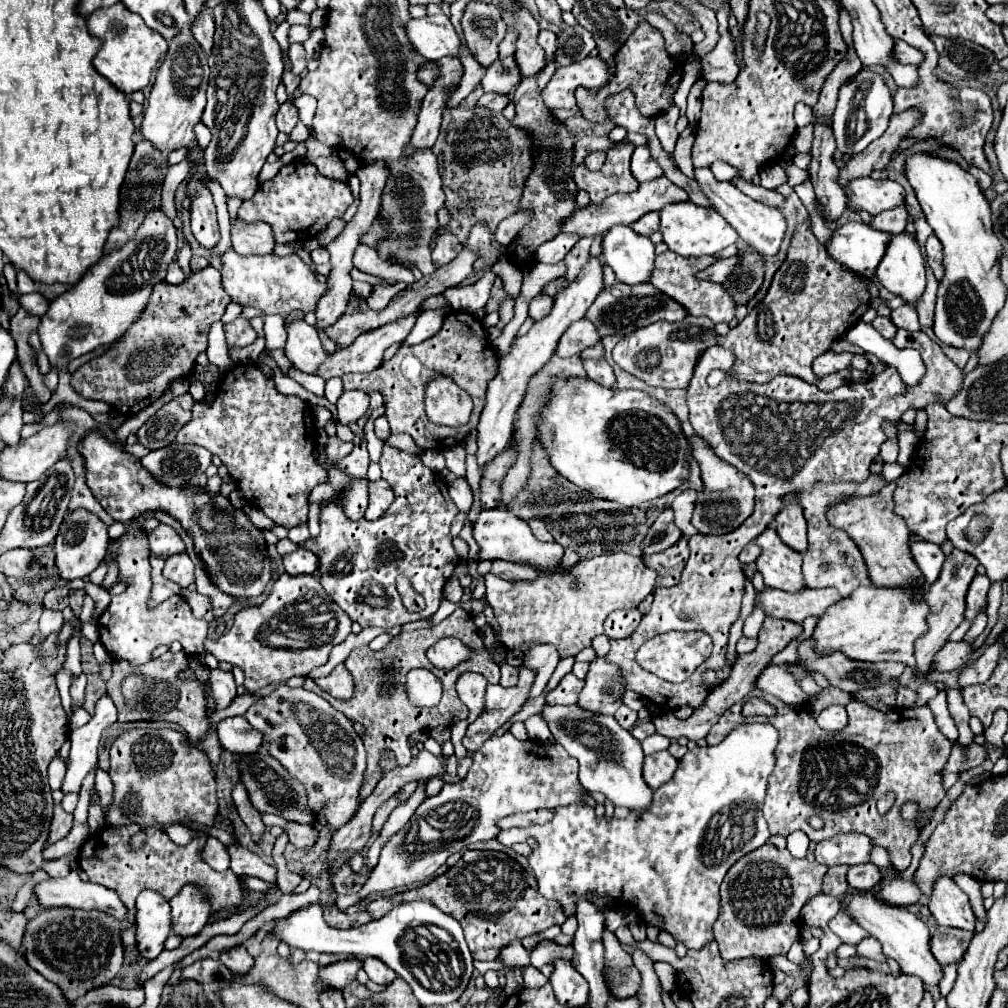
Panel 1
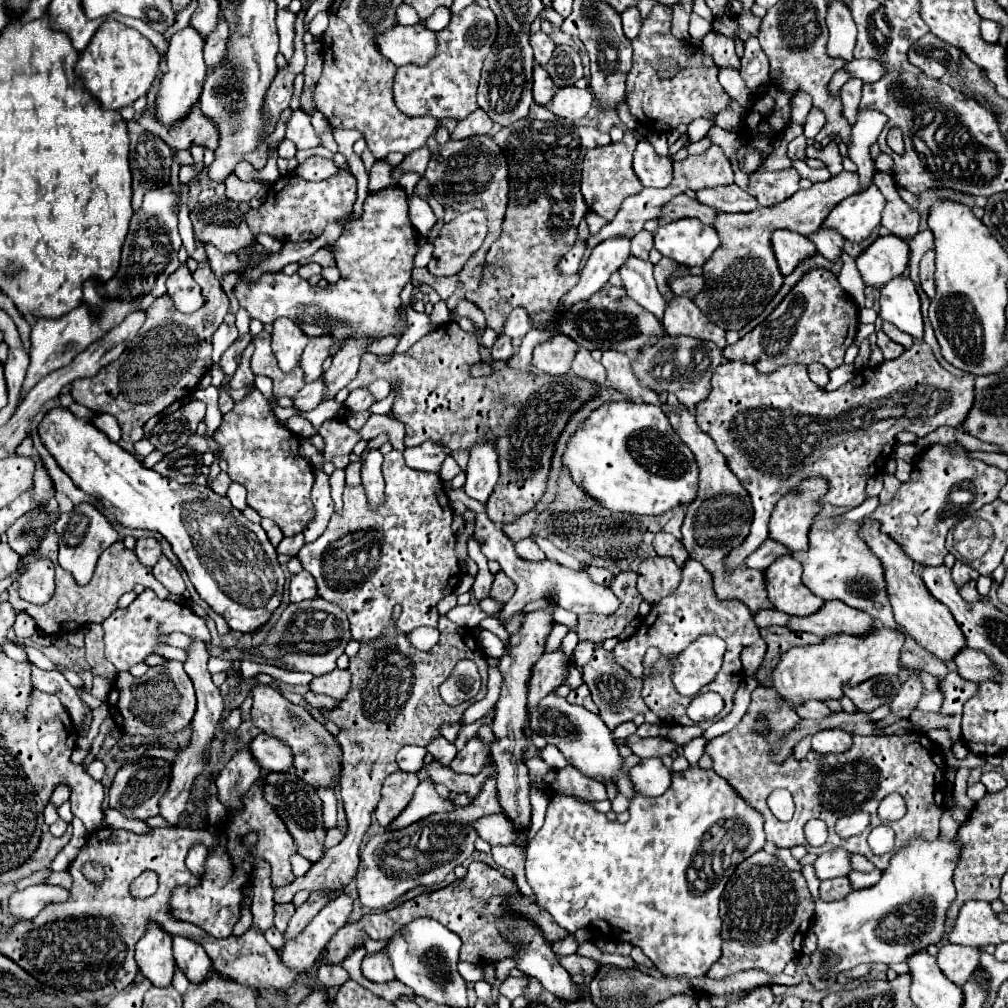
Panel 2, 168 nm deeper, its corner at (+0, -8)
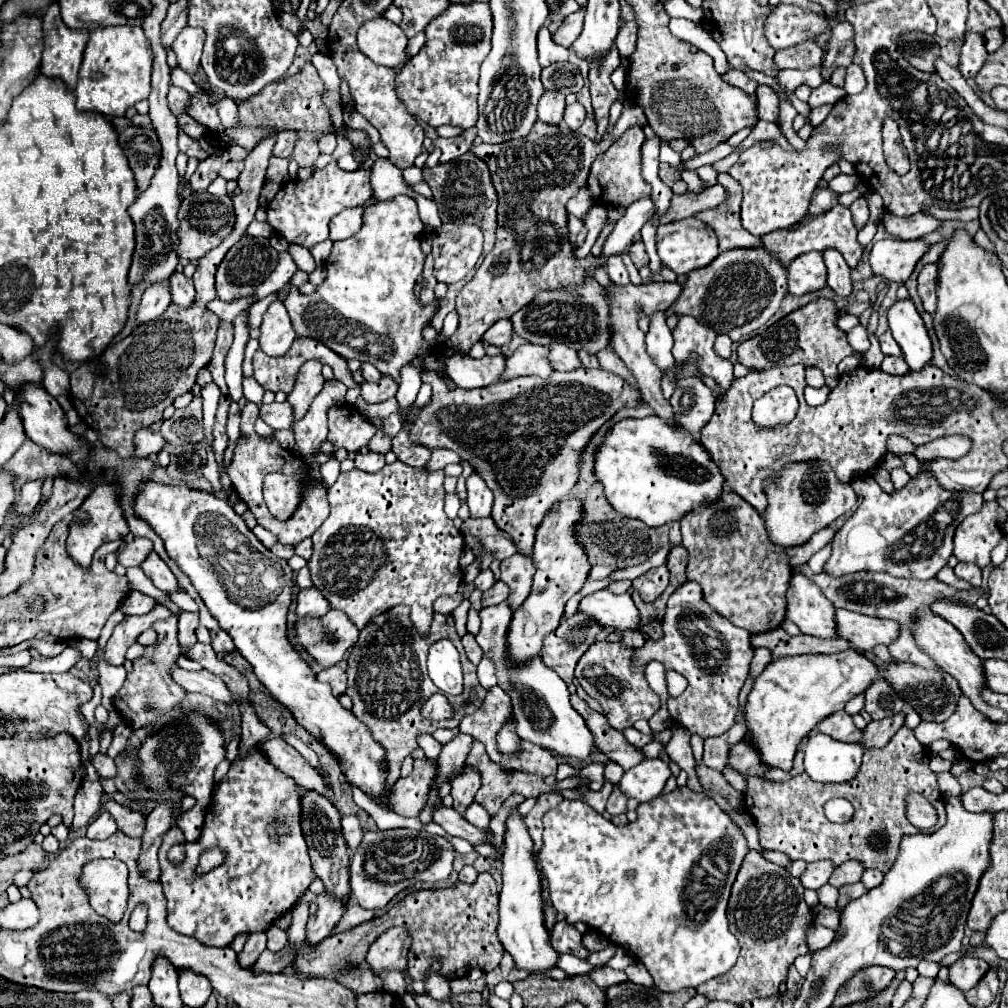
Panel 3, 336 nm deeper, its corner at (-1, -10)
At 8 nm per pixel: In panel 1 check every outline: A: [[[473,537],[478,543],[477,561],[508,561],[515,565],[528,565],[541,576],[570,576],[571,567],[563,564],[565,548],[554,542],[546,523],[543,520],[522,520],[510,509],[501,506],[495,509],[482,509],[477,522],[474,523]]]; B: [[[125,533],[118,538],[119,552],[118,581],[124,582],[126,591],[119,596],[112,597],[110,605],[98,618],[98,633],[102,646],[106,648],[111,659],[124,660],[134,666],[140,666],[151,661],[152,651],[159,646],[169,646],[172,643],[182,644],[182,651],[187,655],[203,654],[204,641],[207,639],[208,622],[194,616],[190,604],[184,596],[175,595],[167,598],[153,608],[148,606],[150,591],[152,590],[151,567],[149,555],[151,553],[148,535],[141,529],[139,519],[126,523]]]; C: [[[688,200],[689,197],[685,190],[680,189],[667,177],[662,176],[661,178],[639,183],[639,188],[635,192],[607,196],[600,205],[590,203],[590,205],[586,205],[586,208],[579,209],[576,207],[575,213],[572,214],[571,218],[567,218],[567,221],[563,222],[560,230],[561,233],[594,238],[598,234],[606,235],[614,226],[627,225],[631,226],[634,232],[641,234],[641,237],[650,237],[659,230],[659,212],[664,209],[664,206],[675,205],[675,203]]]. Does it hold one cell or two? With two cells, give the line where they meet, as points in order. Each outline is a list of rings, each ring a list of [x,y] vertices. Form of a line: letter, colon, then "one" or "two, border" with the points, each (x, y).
A: two, border (527, 522), (531, 532), (538, 539), (541, 541), (553, 541)
B: one
C: two, border (658, 213), (645, 213), (630, 225)

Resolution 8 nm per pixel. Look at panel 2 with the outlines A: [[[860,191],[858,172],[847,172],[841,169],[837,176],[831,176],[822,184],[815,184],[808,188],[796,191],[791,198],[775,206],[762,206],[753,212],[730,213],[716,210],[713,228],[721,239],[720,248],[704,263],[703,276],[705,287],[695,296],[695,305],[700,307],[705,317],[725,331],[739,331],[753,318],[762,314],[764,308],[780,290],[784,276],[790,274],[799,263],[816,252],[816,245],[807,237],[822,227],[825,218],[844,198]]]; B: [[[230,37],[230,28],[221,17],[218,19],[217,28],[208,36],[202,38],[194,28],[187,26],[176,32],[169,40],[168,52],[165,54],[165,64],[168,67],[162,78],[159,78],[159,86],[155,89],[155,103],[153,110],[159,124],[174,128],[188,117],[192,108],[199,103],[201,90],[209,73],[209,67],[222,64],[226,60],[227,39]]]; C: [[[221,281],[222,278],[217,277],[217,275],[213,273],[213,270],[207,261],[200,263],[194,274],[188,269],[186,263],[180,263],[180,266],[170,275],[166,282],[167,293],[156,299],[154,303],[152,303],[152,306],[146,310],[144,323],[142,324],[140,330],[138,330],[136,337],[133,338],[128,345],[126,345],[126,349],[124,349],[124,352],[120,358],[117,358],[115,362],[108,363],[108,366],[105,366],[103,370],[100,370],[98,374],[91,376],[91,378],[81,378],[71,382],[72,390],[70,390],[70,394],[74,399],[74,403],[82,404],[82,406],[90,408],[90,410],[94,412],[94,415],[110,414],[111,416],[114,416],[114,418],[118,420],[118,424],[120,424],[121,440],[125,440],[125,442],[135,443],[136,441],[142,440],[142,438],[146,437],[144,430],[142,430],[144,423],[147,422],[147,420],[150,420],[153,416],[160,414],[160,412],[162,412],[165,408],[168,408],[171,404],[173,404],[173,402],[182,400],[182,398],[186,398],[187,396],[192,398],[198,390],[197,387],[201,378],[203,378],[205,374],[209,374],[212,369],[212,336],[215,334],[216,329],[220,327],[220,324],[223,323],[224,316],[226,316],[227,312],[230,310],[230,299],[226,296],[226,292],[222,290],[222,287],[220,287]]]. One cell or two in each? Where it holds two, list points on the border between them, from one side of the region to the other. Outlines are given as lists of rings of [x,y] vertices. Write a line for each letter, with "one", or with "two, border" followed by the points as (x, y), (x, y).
A: two, border (806, 236), (788, 228), (776, 228), (771, 233), (773, 255), (779, 271), (784, 275)
B: two, border (205, 39), (202, 57), (209, 66)
C: two, border (194, 274), (202, 297), (199, 308), (191, 312), (180, 311), (172, 304), (167, 293)

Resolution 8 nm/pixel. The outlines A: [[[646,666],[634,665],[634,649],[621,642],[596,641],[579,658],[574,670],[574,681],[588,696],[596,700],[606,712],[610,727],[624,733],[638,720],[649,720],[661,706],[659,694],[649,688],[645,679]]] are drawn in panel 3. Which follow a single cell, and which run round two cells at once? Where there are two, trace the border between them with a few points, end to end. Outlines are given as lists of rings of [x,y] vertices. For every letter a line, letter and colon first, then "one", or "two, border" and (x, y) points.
A: one

